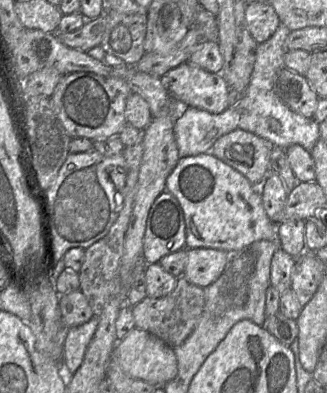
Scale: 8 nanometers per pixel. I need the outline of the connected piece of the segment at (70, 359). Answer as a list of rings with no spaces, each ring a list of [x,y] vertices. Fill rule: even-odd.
[[[93,316],[86,323],[67,329],[62,353],[62,370],[66,377],[73,375],[82,364],[97,326],[98,316]]]

